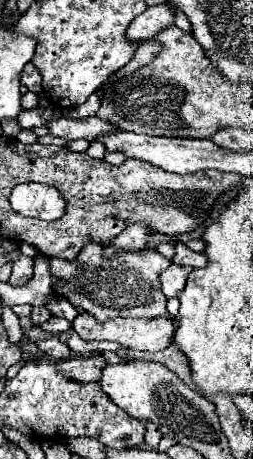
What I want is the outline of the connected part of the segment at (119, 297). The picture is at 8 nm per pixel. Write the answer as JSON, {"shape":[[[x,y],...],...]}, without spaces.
{"shape":[[[86,242],[86,246],[80,250],[80,254],[78,254],[78,258],[76,260],[58,260],[58,258],[48,258],[50,260],[50,274],[52,274],[52,290],[56,292],[56,294],[60,294],[60,296],[64,296],[74,308],[82,308],[82,310],[86,310],[88,314],[92,314],[98,322],[106,322],[106,320],[110,320],[110,318],[128,318],[128,316],[132,316],[132,318],[142,318],[142,316],[146,316],[146,318],[158,318],[158,316],[170,316],[168,312],[166,312],[166,296],[162,294],[162,290],[160,290],[160,286],[158,286],[158,272],[162,272],[162,270],[166,270],[166,266],[170,266],[170,260],[168,258],[164,258],[160,252],[156,252],[156,250],[134,250],[134,252],[120,252],[120,254],[116,254],[114,258],[104,258],[102,256],[102,252],[104,252],[104,248],[106,248],[106,244],[102,244],[102,242]]]}

